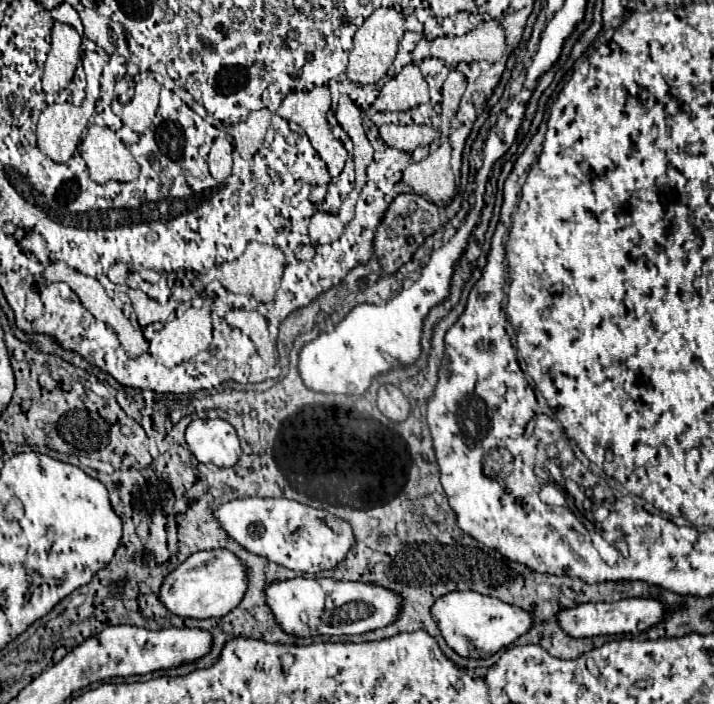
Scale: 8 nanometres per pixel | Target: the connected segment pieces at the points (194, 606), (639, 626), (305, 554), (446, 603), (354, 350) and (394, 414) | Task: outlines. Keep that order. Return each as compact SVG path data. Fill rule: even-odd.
M227 549L197 551L177 569L173 569L161 583L159 601L179 617L209 619L223 617L235 609L245 595L245 565Z
M623 599L615 603L579 603L569 609L561 609L557 613L559 627L571 637L595 637L595 635L617 635L617 633L631 633L639 635L645 629L657 625L663 615L665 607L657 599Z
M241 497L221 503L213 511L213 517L225 535L235 539L243 549L297 573L315 575L325 569L335 569L353 545L353 529L347 521L291 499Z
M451 591L441 595L431 607L433 619L437 619L437 627L445 639L445 643L461 657L483 659L495 655L499 649L511 645L517 637L529 631L533 619L523 609L515 605L503 603L495 597L481 595L475 591Z
M473 213L465 219L465 223L457 229L457 233L439 249L433 249L429 255L429 261L421 267L421 277L411 285L401 289L391 301L381 303L381 305L355 305L343 321L339 321L333 331L323 331L319 333L313 341L305 343L299 351L299 375L303 379L303 385L311 391L321 391L321 393L339 393L339 395L363 395L375 375L387 373L395 365L409 365L421 355L421 325L423 317L429 313L431 307L439 305L447 295L449 295L449 285L451 285L451 275L455 261L461 257L461 253L467 247L467 239L471 231L475 229L479 221L479 215Z
M385 383L377 391L377 407L391 421L403 421L409 415L409 401L399 387Z

